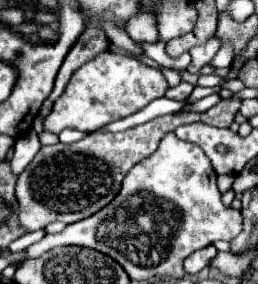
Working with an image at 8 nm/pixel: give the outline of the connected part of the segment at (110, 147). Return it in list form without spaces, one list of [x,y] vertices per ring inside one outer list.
[[[232,97],[224,99],[222,103],[214,105],[206,113],[196,111],[178,111],[172,115],[156,117],[144,125],[136,125],[132,129],[120,133],[90,133],[76,143],[58,143],[52,147],[42,147],[32,163],[20,173],[16,185],[16,199],[20,203],[20,223],[28,231],[44,229],[48,223],[62,221],[62,223],[76,223],[98,213],[106,207],[120,191],[124,175],[142,159],[152,155],[158,149],[160,139],[174,131],[178,125],[188,123],[206,123],[214,127],[230,127],[242,99]]]

